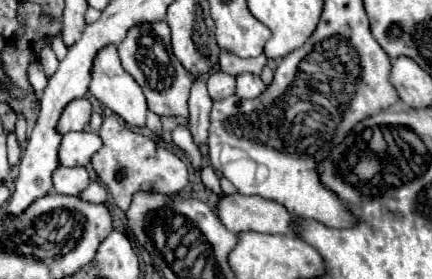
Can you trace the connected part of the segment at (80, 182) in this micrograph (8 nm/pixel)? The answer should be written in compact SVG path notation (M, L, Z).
M59 166L53 174L53 188L57 194L77 196L91 184L91 178L85 168L65 168Z

